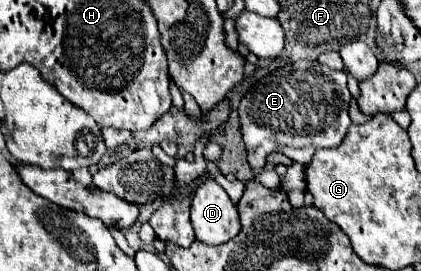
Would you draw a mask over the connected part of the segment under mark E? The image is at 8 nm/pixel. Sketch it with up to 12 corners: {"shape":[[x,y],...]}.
{"shape":[[295,62],[239,104],[251,170],[307,166],[351,126],[347,76]]}

